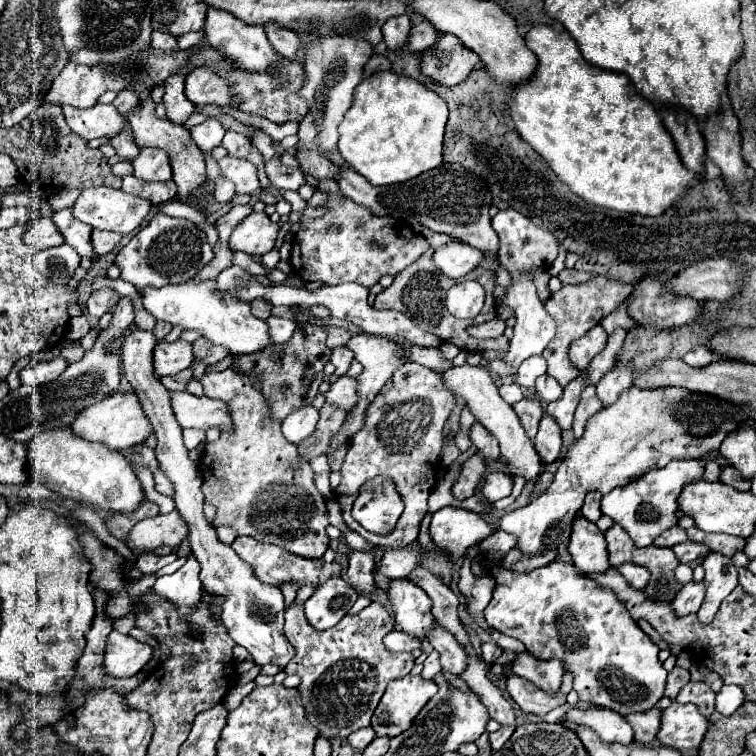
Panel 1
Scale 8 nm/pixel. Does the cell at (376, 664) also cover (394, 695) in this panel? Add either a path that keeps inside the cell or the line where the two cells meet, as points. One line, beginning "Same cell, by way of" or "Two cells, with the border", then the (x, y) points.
Two cells, with the border (370, 725), (371, 716), (377, 709), (386, 687), (393, 680), (410, 674)

